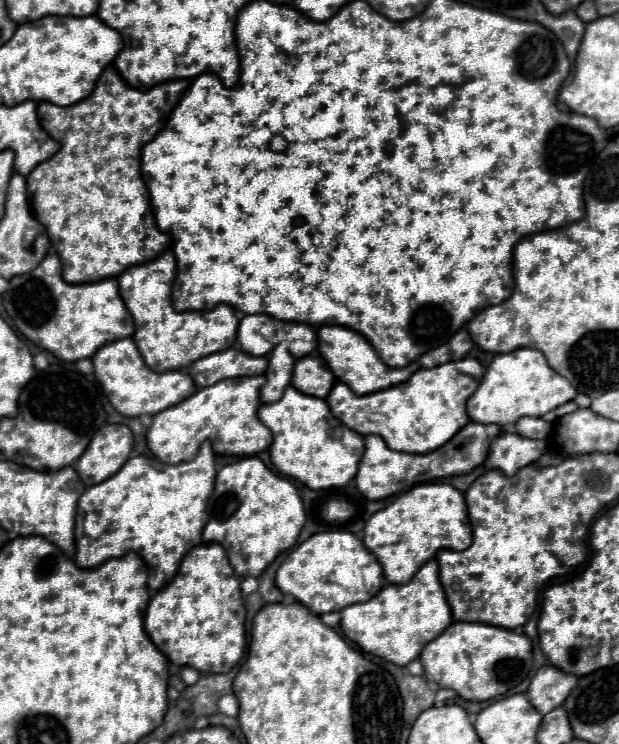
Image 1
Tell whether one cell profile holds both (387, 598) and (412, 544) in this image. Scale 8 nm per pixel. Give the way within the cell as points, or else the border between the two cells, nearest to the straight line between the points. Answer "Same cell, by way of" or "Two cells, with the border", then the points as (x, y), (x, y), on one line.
Two cells, with the border (386, 582), (399, 585), (408, 584), (415, 576), (415, 573), (428, 560), (435, 559)

